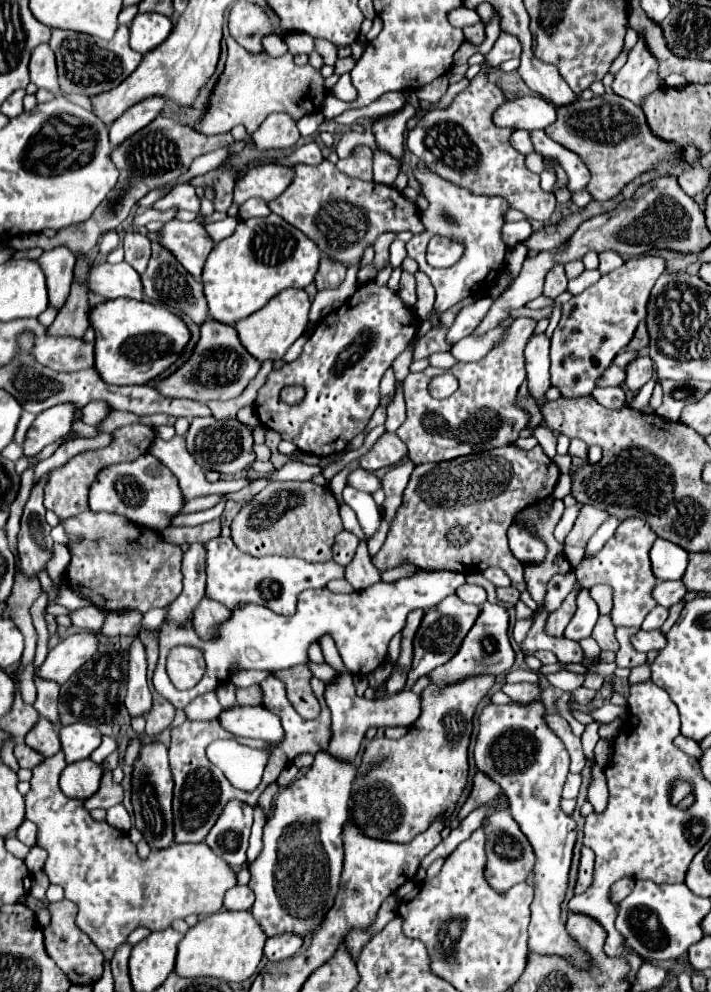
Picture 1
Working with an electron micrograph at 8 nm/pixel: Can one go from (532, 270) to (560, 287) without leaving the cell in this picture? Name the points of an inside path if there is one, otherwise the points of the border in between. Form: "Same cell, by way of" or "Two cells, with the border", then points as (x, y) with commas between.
Two cells, with the border (542, 294), (544, 289), (545, 277), (547, 276), (548, 270), (551, 270), (552, 266), (555, 266), (557, 263)

